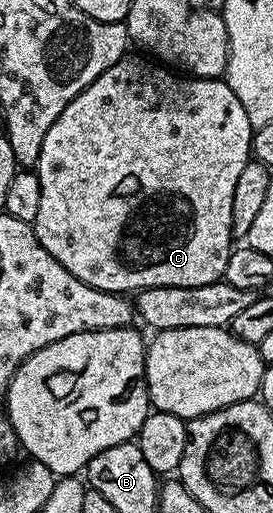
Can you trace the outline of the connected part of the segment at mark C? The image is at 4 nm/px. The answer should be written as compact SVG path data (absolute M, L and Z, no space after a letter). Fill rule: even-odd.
M121 57L84 91L80 91L80 95L76 95L76 99L72 99L64 111L60 111L60 119L56 119L56 123L48 127L48 135L44 135L44 147L40 147L40 159L36 166L40 179L40 212L32 223L36 239L40 239L44 251L48 251L48 255L52 255L60 267L72 271L76 279L100 291L119 295L130 295L148 287L204 287L225 278L232 242L235 240L232 231L232 194L236 192L240 171L244 171L244 167L252 160L254 144L255 128L250 124L240 99L236 99L232 87L228 87L225 80L179 75L142 57Z

